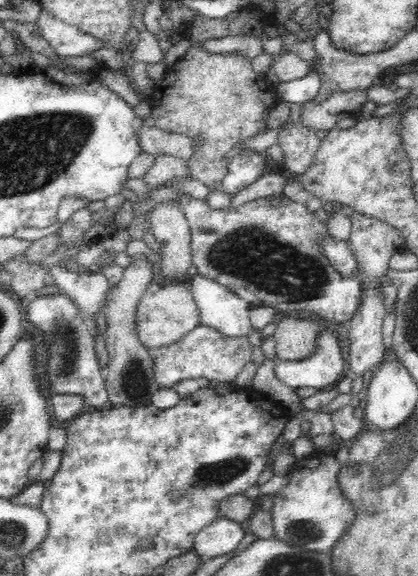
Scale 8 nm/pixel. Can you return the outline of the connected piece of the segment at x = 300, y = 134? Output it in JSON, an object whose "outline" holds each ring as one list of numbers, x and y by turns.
{"outline":[[304,125,282,126,277,135,277,143,283,153,284,166,290,171,302,175,314,159,321,140,317,131]]}

